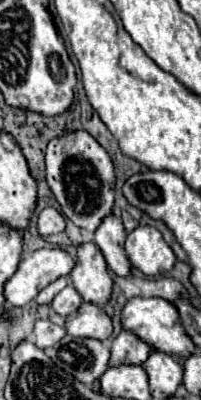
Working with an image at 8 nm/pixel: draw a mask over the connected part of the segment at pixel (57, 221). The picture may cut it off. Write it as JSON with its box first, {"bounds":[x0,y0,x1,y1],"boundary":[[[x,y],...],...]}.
{"bounds":[38,207,66,237],"boundary":[[[46,207],[40,211],[38,215],[38,233],[42,237],[46,235],[52,235],[52,233],[62,233],[66,229],[66,221],[64,221],[64,215],[54,209],[54,207]]]}

